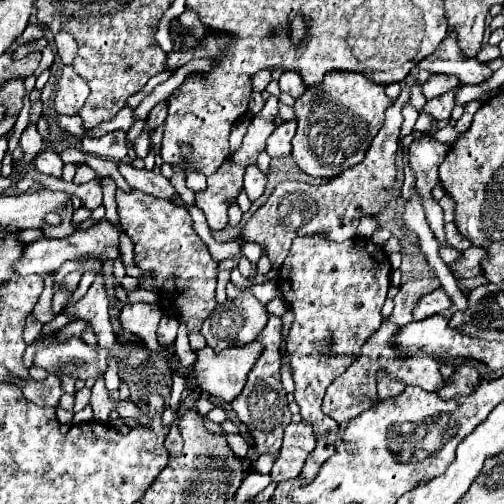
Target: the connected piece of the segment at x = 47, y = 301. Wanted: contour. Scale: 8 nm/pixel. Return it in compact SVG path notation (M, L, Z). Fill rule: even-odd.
M46 275L44 291L42 291L42 295L40 295L40 299L38 299L38 303L36 303L34 311L32 311L32 315L38 321L42 321L42 323L50 323L54 319L54 313L52 313L52 293L54 293L56 285L54 285L52 279L54 279L52 275Z

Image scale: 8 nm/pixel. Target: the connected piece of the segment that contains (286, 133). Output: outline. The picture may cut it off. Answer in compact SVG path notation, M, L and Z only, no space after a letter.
M286 121L282 125L276 127L276 131L272 133L272 137L268 139L266 145L266 153L270 157L286 157L292 153L292 137L296 133L296 123L294 121Z

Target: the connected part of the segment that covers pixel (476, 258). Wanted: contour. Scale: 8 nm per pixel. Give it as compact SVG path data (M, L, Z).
M470 247L470 249L466 249L466 251L458 257L458 261L450 267L450 271L452 271L452 275L454 275L456 279L476 277L476 275L482 273L480 263L482 263L484 257L486 257L486 255L484 255L484 249L480 249L480 247Z

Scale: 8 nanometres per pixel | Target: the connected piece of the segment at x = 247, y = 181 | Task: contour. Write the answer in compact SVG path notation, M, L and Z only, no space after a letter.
M250 165L246 169L246 175L244 175L244 191L246 191L248 199L256 201L258 197L262 197L264 189L266 189L266 177L264 177L264 173L256 165Z

